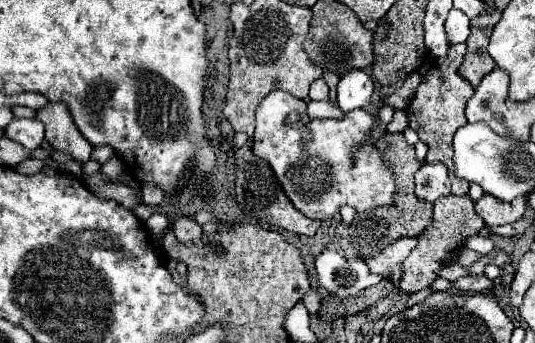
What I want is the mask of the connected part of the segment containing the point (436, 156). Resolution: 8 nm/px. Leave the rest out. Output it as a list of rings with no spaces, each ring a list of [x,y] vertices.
[[[467,44],[449,46],[447,56],[437,58],[433,62],[433,66],[425,74],[421,86],[417,88],[415,96],[411,98],[411,102],[405,108],[405,112],[409,116],[409,128],[413,128],[419,134],[419,140],[423,140],[429,146],[425,160],[431,164],[441,162],[447,166],[453,194],[459,194],[459,196],[469,192],[469,184],[465,184],[461,178],[453,176],[453,134],[457,132],[457,128],[467,124],[465,104],[473,96],[473,86],[465,78],[459,76],[459,66],[465,60],[465,52],[467,52]]]

